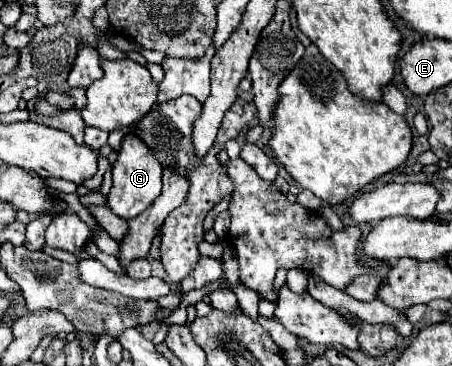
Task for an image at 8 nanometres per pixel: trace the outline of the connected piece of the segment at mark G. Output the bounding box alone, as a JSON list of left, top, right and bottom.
[108,134,162,220]

